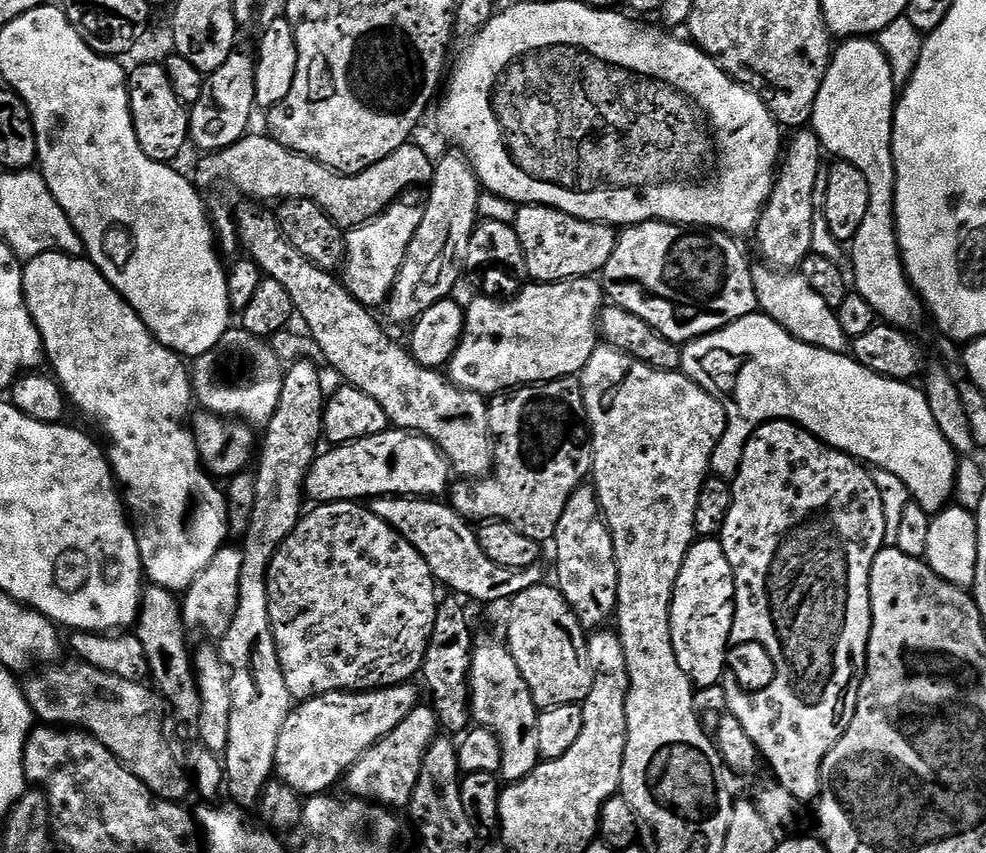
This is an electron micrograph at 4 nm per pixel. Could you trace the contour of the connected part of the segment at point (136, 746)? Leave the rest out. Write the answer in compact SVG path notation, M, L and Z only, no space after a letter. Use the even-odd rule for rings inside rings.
M61 662L53 663L51 666L41 667L40 673L37 676L29 675L26 680L26 695L28 697L28 704L32 708L32 715L37 721L43 722L48 726L67 726L72 730L83 730L89 732L93 738L98 742L102 742L102 746L106 746L106 750L110 750L110 754L114 758L118 758L122 762L122 766L126 766L126 770L130 770L130 774L134 774L134 778L138 778L147 786L156 796L162 797L164 800L170 800L173 802L184 802L184 799L188 796L188 784L190 788L190 776L184 773L184 768L180 765L180 760L176 757L176 752L172 749L170 741L164 737L164 712L166 716L166 705L164 697L156 691L155 687L149 686L144 682L130 682L129 680L123 680L117 676L111 676L106 674L102 670L98 670L94 666L89 664L81 664L79 662L71 662L72 664L60 664Z

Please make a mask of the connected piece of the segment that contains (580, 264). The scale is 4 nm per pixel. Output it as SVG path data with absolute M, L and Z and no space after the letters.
M544 204L517 207L514 227L518 242L522 242L526 273L538 284L592 278L603 273L606 262L610 262L610 254L614 254L618 239L617 229L613 225L583 220L557 208L548 208Z

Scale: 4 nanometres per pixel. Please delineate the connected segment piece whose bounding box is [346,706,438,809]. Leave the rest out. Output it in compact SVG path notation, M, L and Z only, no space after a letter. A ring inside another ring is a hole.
M417 706L391 734L375 744L360 761L348 769L346 784L348 780L348 788L352 791L349 793L361 800L407 809L412 803L416 781L420 778L424 755L428 753L428 748L437 736L436 709L431 706Z

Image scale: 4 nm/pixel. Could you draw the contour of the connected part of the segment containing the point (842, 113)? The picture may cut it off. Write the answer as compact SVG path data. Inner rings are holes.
M848 38L841 44L844 45L842 45L841 48L839 45L839 47L835 49L832 57L832 64L826 70L826 78L818 90L818 98L814 102L810 128L811 131L816 133L816 136L820 140L821 148L824 149L829 157L836 156L832 158L845 164L849 164L850 166L854 166L854 170L862 170L862 178L866 178L866 182L870 186L870 207L866 209L866 219L863 220L862 227L858 230L858 234L850 241L850 248L852 248L852 272L850 268L850 276L854 281L855 291L862 298L866 298L866 302L870 302L870 306L874 306L876 315L881 321L887 322L897 328L912 330L912 327L914 327L923 316L926 316L926 309L920 297L917 296L916 291L912 289L912 284L908 281L908 275L904 273L904 261L900 254L900 246L896 243L896 167L894 166L894 154L892 153L892 119L896 113L898 86L894 82L894 74L890 70L890 62L875 39Z

